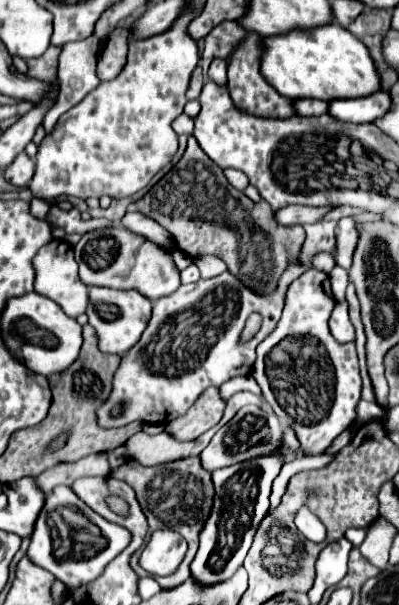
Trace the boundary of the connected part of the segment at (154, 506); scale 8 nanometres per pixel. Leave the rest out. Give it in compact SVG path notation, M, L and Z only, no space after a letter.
M187 457L187 459L181 459L179 463L165 463L165 465L155 465L155 467L125 463L117 471L113 471L111 477L121 479L135 489L137 501L149 521L149 529L173 527L179 533L183 533L183 537L187 539L189 551L187 551L183 563L179 565L179 569L169 577L155 577L155 581L161 585L161 589L171 589L171 587L181 585L185 581L185 577L191 575L189 565L199 547L199 531L203 529L203 525L209 517L209 509L211 509L211 501L213 501L211 473L201 467L199 457Z

